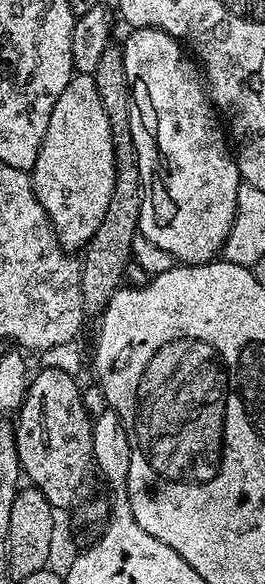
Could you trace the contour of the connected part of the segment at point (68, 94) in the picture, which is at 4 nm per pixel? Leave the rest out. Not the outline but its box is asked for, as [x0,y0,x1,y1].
[29,75,115,250]

